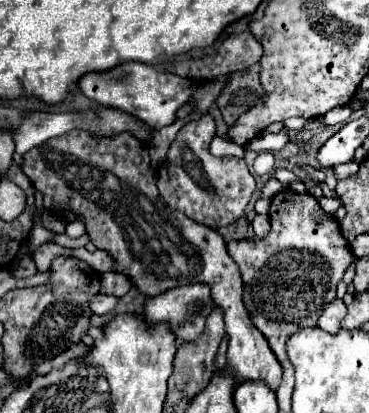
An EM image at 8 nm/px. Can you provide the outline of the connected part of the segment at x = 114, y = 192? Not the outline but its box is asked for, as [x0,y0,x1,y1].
[22,130,282,392]

